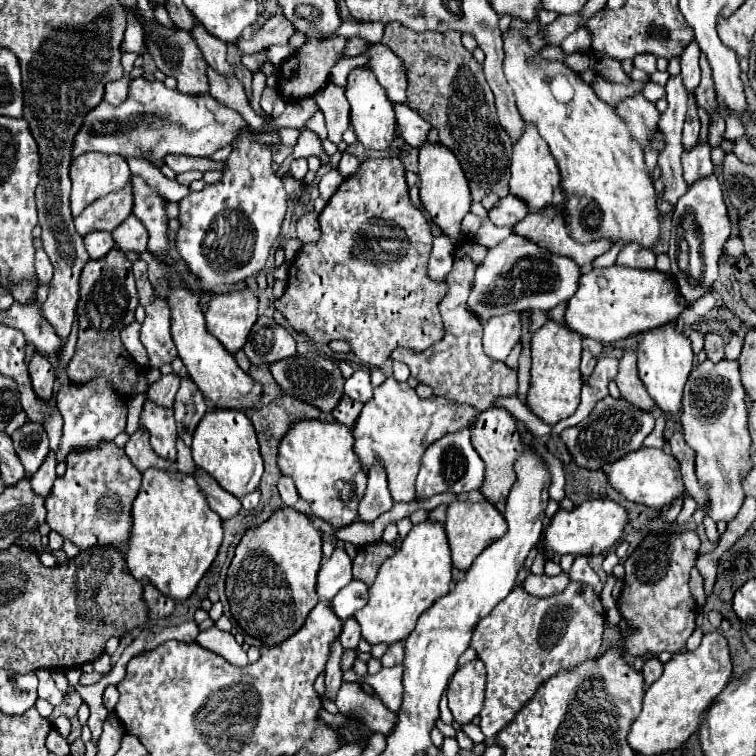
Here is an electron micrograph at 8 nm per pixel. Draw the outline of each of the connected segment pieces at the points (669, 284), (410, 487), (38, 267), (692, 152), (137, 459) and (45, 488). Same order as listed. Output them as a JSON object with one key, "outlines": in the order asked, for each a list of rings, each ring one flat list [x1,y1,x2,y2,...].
{"outlines":[[[611,265,581,275,581,283,567,303,565,325,583,337,615,343,629,335,645,333,663,325,677,325,685,311,685,299,677,295,677,283,657,269,629,269]],[[389,377,385,383,375,387,373,399,363,405,361,415,353,425,355,453,359,455,363,469,369,469,375,459,383,461,393,501,413,501,415,477,419,471,421,455,427,445,447,433,459,431,461,427,469,425,477,413,479,411,475,407,457,405,445,397,431,395,429,399,421,399,407,383,399,383]],[[37,249,37,253,35,253,35,271,37,271,39,283,49,283,51,281,53,265,51,265,49,257,45,255,45,249]],[[697,141,693,149,683,151,681,155,681,165,683,165,683,177,691,185,703,175,709,175,713,171,711,163,711,145]],[[139,427,129,437,129,441,125,445,125,453,141,473,151,467,155,467,155,469,169,469,170,467,170,462,155,455,155,451,151,449,151,443,149,443,149,433,143,427]],[[53,451,47,455,45,463,39,467,39,471,31,477,31,487,35,493,47,497,51,487,53,487,53,481,57,479,57,473,55,473,55,467,57,467,57,459,53,459]]]}

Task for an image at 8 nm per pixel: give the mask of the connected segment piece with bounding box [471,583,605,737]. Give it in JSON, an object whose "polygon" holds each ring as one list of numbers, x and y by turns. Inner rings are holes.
{"polygon":[[519,583,489,617,479,621,471,647,487,669,485,705,479,723,485,737,497,735,511,723,541,683,563,669,597,659,605,625,605,615,599,609,603,609,599,595,585,583,569,583,565,591,553,597,529,595,523,591,523,583]]}

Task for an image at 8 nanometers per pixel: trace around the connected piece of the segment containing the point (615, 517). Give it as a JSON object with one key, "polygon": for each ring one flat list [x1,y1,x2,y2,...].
{"polygon":[[585,501,573,511,557,511,549,529,545,531,545,541,539,545,547,559,553,559,553,553,565,555,597,555,609,549,615,549,617,541,625,535,625,527,629,525,629,513,615,501]]}

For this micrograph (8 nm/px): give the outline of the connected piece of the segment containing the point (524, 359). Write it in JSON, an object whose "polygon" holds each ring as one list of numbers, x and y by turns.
{"polygon":[[525,311,525,315,523,315,523,339,521,339,522,349,518,360,519,388,517,395,522,403,524,403,527,396,530,384,530,369,531,369,531,350,530,350,531,335,527,333,527,323,529,323,529,313]]}

